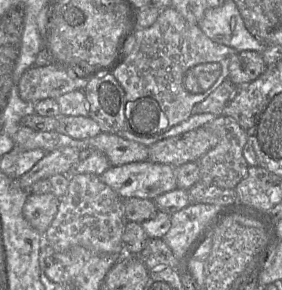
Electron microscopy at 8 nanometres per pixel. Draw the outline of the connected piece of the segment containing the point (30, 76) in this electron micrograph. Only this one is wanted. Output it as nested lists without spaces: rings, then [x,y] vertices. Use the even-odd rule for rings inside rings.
[[[48,64],[32,66],[21,76],[18,84],[19,96],[26,103],[33,105],[37,101],[57,99],[63,94],[82,90],[87,80],[75,76],[67,68],[58,68]]]

